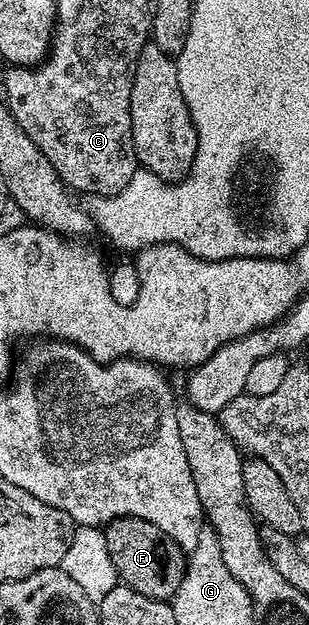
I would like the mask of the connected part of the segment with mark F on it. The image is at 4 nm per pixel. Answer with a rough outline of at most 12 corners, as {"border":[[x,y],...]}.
{"border":[[140,517],[104,534],[125,586],[173,600],[188,558]]}

